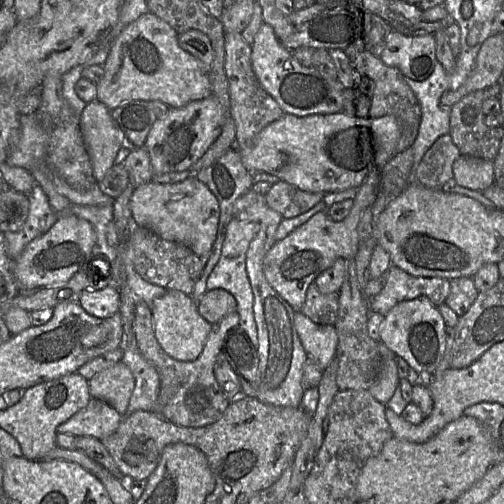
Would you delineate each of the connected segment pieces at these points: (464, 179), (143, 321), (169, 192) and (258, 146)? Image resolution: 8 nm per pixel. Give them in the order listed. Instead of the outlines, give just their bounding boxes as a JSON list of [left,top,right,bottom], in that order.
[[453,155,495,191],[133,301,239,428],[130,176,220,257],[239,113,402,193]]

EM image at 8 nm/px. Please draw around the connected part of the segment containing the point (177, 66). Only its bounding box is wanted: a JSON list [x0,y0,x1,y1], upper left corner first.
[97,11,212,110]

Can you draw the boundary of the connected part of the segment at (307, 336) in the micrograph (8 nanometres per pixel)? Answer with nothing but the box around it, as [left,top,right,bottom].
[294,312,338,371]

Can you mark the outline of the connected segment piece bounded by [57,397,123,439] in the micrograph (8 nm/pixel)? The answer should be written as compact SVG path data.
M92 397L85 407L60 424L57 432L104 439L116 431L122 418L113 406Z

